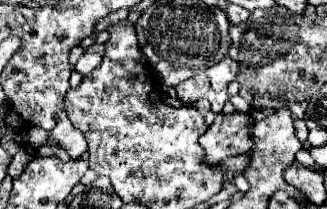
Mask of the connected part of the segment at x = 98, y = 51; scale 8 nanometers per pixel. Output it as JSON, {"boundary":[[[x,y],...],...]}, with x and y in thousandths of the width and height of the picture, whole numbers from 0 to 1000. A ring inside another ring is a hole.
{"boundary":[[[287,211],[287,220],[263,230],[257,268],[251,268],[251,278],[239,287],[239,306],[232,306],[232,335],[239,335],[251,364],[263,364],[269,344],[281,344],[281,335],[306,306],[312,268],[318,268],[318,220],[312,220],[312,211]]]}

